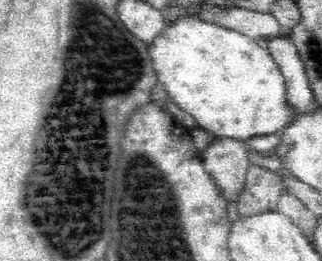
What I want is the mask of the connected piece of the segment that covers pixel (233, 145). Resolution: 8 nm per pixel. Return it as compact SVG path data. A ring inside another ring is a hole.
M218 137L215 144L199 152L202 165L225 204L237 204L241 198L250 167L247 148L246 144Z

